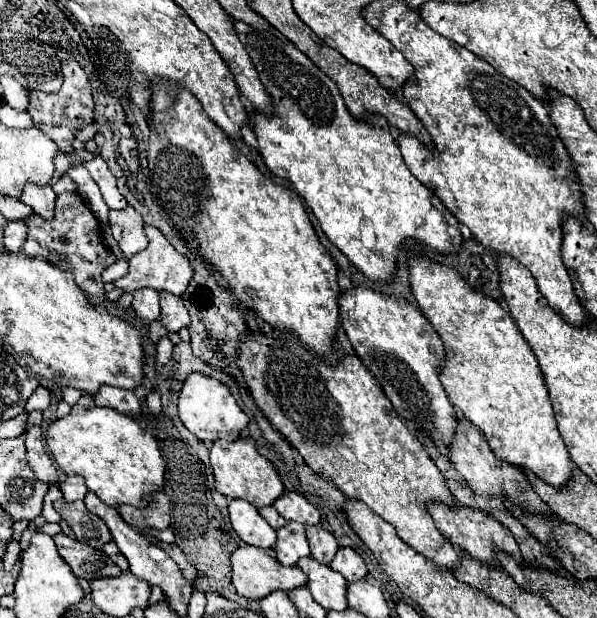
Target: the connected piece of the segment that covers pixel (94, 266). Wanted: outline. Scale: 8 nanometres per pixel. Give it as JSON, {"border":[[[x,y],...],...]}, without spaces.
{"border":[[[75,191],[61,193],[57,195],[53,219],[43,219],[37,213],[31,213],[23,221],[27,225],[27,237],[21,247],[23,255],[27,253],[29,257],[47,257],[59,269],[69,271],[89,297],[89,303],[99,305],[105,299],[105,283],[101,279],[101,273],[105,267],[113,265],[117,257],[103,245],[99,235],[99,221],[85,205],[85,201]]]}

